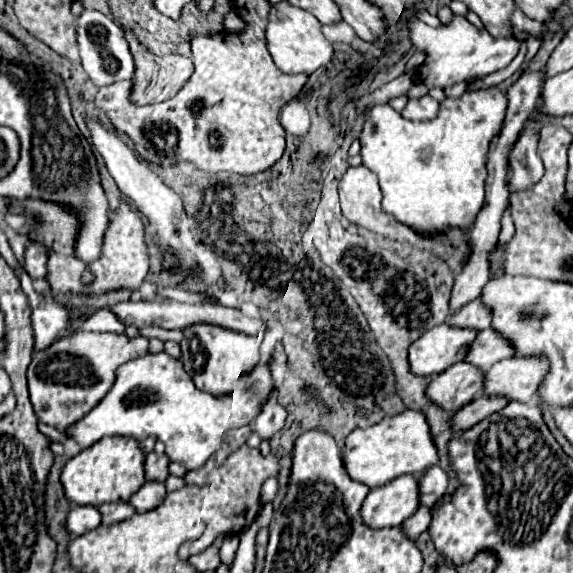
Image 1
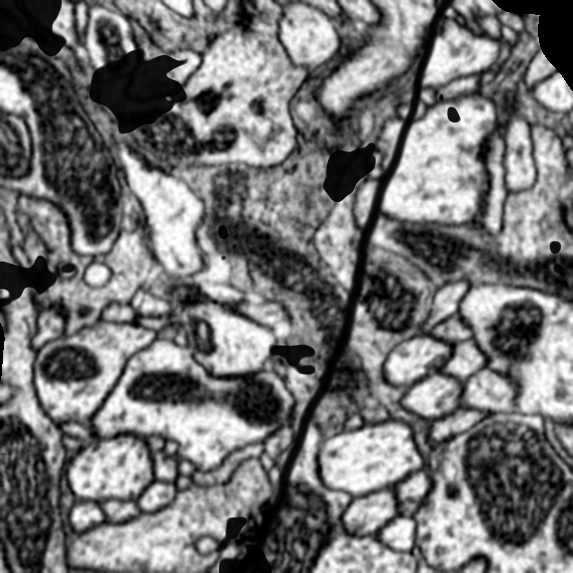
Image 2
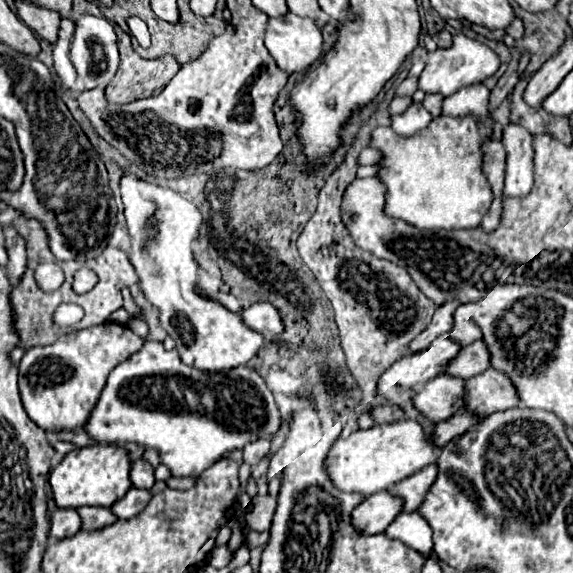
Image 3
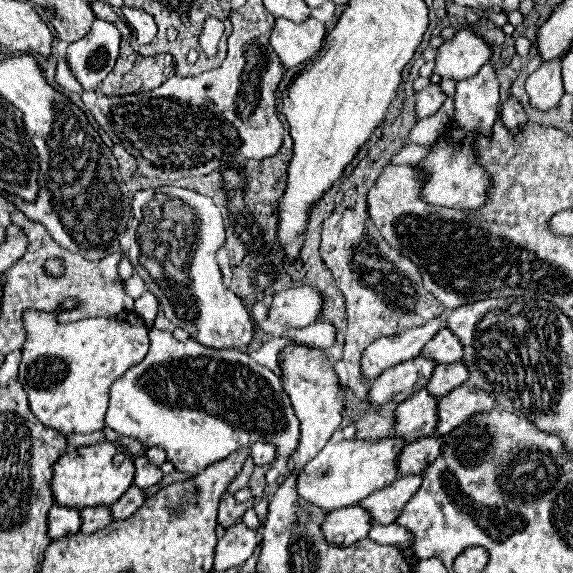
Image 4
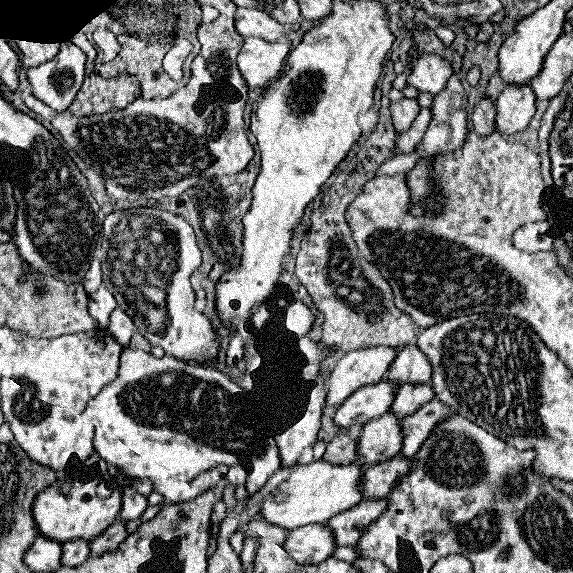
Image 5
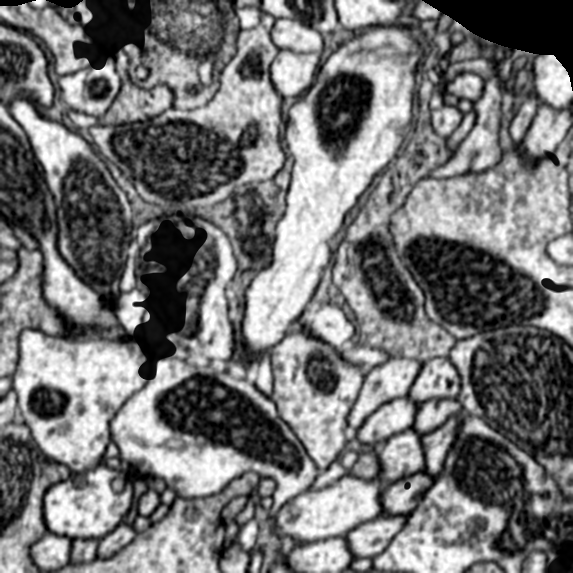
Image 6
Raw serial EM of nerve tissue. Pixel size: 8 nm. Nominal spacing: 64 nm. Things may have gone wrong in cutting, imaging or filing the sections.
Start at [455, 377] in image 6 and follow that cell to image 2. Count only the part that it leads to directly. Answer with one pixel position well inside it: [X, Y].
[453, 332]

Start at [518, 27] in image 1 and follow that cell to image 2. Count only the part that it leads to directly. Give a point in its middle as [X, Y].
[510, 18]

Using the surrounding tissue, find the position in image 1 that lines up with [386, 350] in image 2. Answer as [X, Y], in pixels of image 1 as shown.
[401, 346]

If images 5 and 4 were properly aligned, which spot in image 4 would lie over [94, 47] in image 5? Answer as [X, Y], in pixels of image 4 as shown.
[125, 28]

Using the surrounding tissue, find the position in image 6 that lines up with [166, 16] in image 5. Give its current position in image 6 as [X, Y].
[204, 23]

